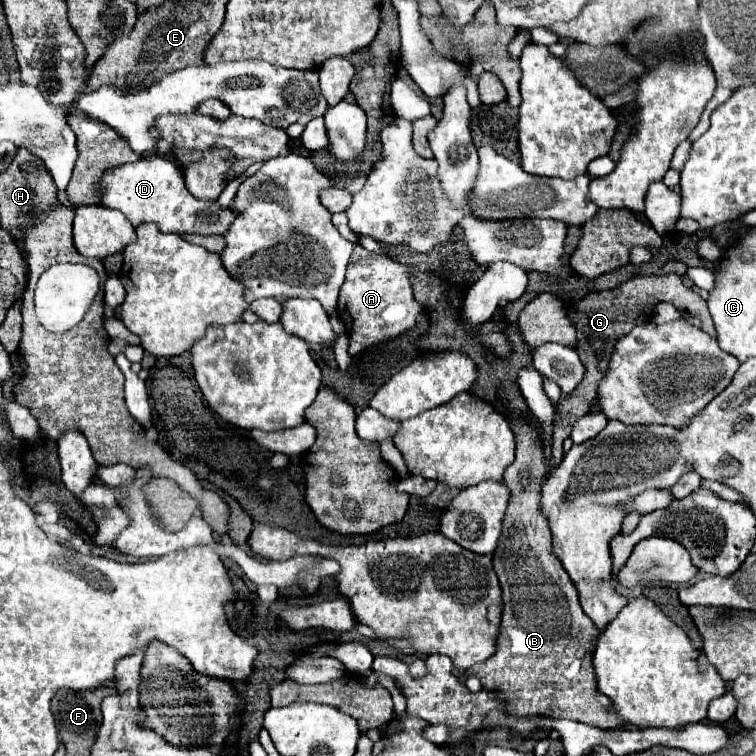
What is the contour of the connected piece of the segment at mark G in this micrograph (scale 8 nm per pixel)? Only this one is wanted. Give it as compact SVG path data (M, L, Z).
M667 274L663 276L639 276L633 278L625 284L621 284L615 290L605 290L605 292L593 292L589 296L585 296L577 306L575 306L575 314L571 312L571 320L575 322L577 328L577 352L579 358L583 358L585 366L587 366L587 374L583 378L583 382L577 386L575 394L567 396L559 406L561 406L561 414L567 414L569 424L575 424L575 420L579 420L581 416L585 416L591 406L597 400L597 388L601 378L605 376L605 370L609 366L611 354L615 350L615 344L621 336L625 336L635 322L649 322L655 316L655 306L659 302L669 302L673 304L677 310L685 310L685 314L693 314L693 316L701 316L701 328L715 336L715 328L713 328L713 320L711 314L707 310L705 300L695 294L691 288L687 288L683 284L683 280L677 274Z

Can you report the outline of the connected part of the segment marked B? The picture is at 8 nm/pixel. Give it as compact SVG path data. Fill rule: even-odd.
M505 410L511 422L511 430L517 438L517 456L513 464L503 474L503 484L509 488L509 506L503 516L503 532L493 552L493 568L499 576L501 590L503 590L503 620L501 632L497 640L497 652L487 662L475 666L467 676L481 676L483 688L491 688L499 692L505 702L507 710L519 716L549 716L549 718L569 718L579 720L599 728L623 728L623 718L611 708L611 700L597 690L597 678L593 670L593 654L591 642L599 634L591 618L581 610L577 590L561 566L559 558L551 552L551 530L547 516L539 508L541 500L541 486L547 480L547 460L543 452L543 442L539 438L537 428L523 418L521 412ZM559 676L559 684L553 680Z

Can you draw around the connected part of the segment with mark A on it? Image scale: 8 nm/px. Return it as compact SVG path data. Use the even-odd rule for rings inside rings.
M359 244L355 245L351 262L347 266L347 276L339 292L337 312L345 322L349 334L349 354L355 356L361 350L379 344L383 340L395 338L409 328L415 328L417 316L423 306L413 298L407 266L373 254Z

